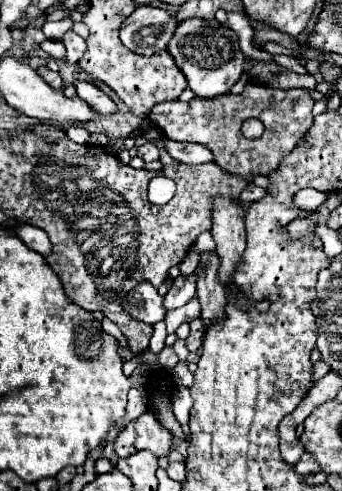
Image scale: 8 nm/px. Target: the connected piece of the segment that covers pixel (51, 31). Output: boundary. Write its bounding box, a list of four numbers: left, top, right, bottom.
[42,18,72,40]

